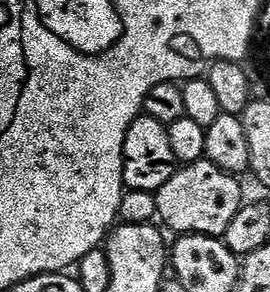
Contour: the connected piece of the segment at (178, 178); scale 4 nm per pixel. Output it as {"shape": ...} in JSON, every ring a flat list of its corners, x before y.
{"shape":[[207,159,181,166,169,181,155,193,157,216,177,235,185,233,205,234,221,238,244,204,242,189,233,174,222,171]]}

